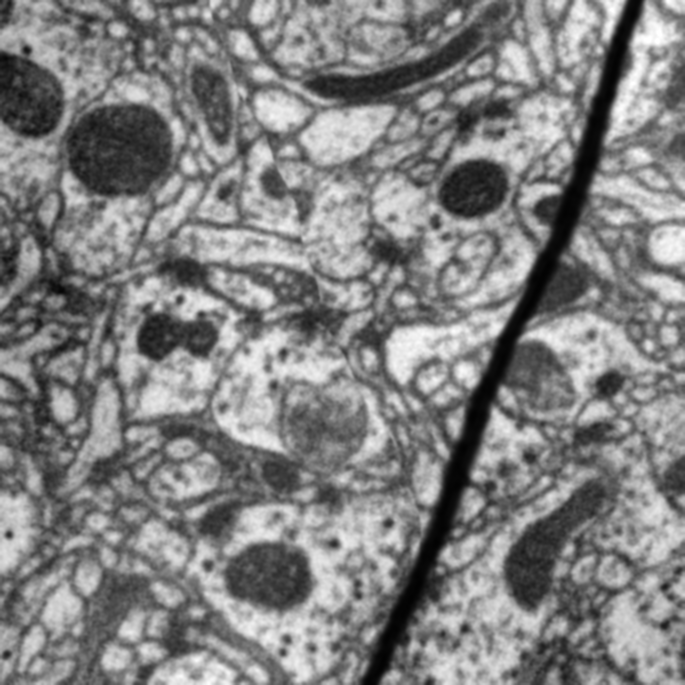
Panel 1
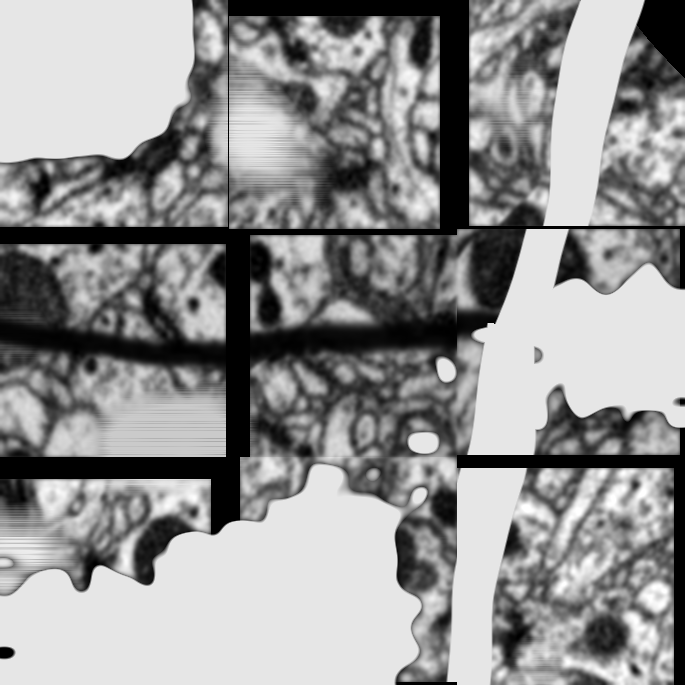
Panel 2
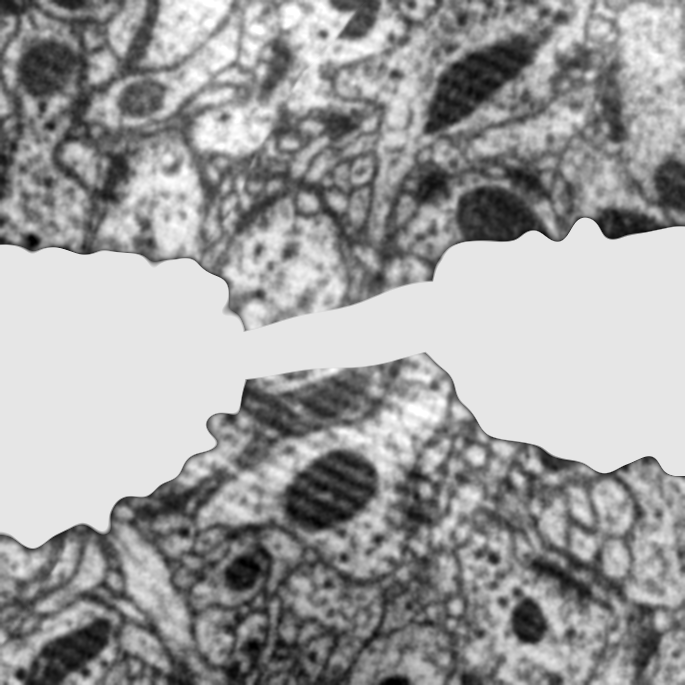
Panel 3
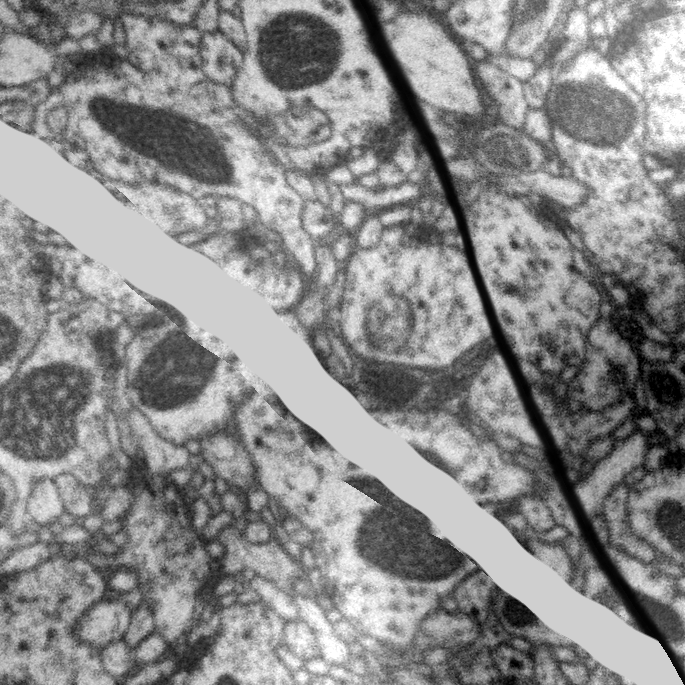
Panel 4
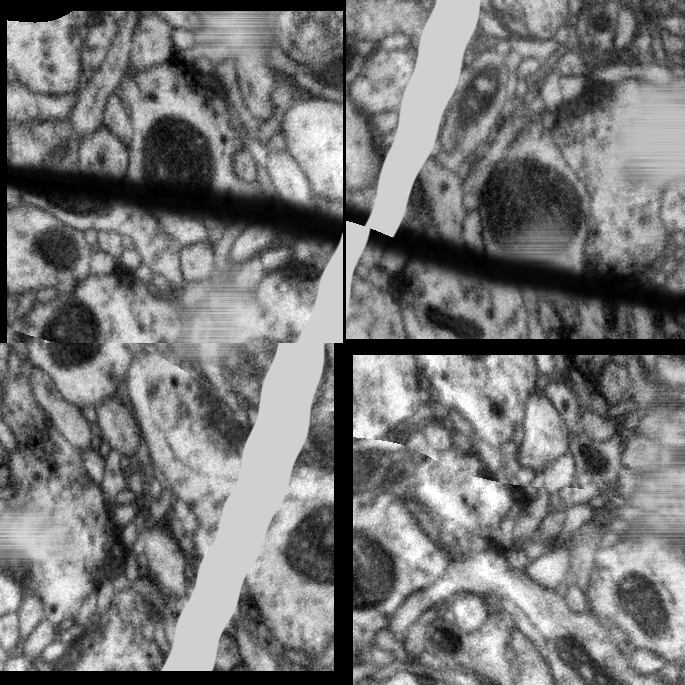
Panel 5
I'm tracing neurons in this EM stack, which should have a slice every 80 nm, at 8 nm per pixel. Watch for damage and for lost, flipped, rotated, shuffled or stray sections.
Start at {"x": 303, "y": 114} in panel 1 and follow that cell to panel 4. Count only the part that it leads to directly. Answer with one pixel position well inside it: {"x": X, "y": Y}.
{"x": 486, "y": 18}

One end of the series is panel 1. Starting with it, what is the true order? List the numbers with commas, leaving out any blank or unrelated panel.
1, 2, 5, 4, 3

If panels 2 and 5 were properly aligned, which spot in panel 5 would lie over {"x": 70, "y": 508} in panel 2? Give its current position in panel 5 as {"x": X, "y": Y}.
{"x": 277, "y": 129}

